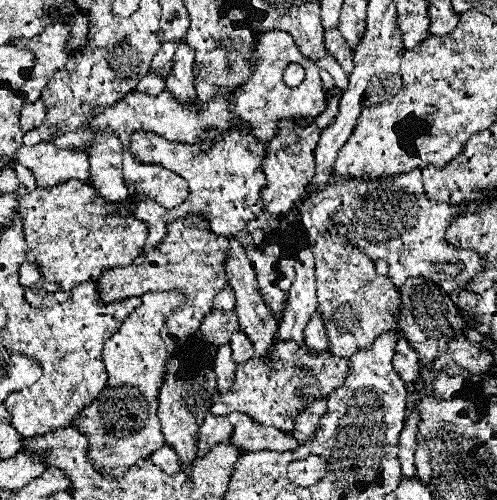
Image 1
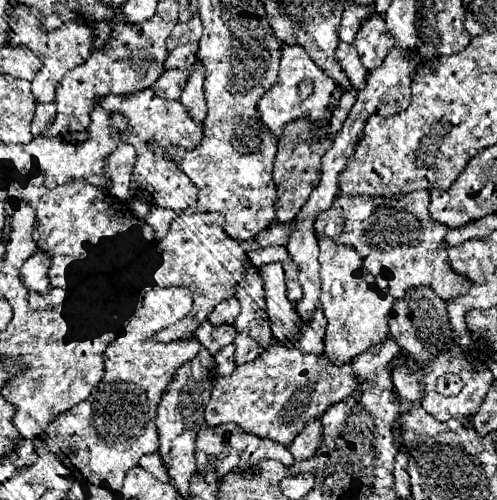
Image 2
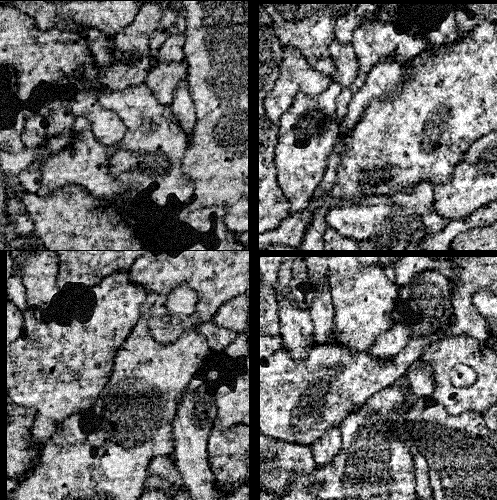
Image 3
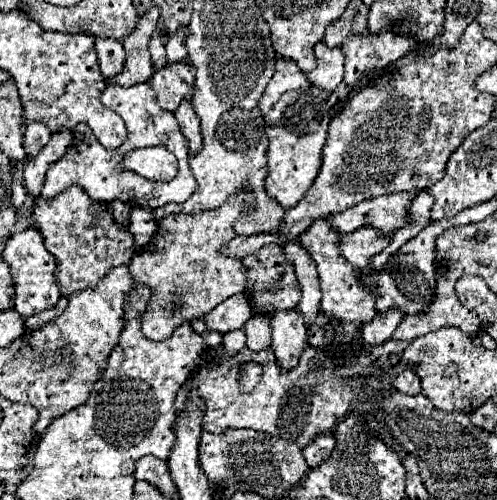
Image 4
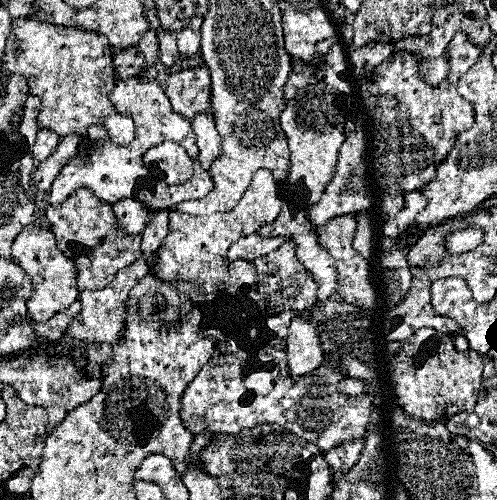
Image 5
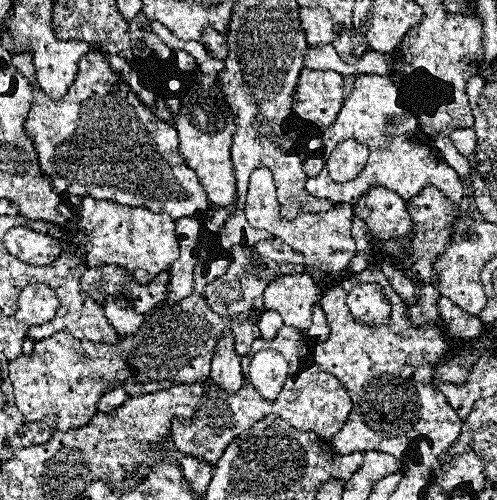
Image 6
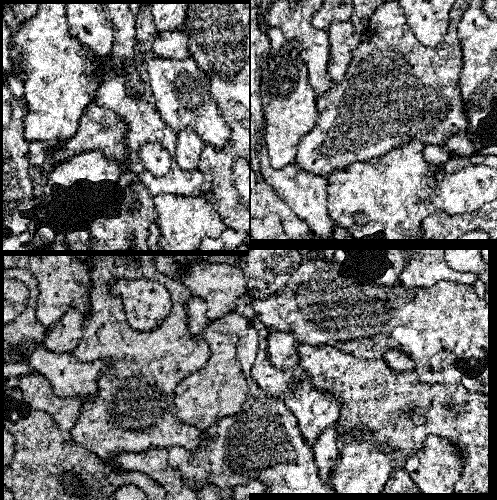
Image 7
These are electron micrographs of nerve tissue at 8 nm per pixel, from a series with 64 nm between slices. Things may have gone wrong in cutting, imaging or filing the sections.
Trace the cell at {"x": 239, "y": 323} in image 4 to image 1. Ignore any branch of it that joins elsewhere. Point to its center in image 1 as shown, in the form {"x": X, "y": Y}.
{"x": 225, "y": 301}

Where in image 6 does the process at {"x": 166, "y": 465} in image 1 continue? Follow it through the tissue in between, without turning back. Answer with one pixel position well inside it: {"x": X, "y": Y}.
{"x": 375, "y": 464}

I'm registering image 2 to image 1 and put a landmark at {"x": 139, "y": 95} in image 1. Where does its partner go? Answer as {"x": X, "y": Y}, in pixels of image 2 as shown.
{"x": 151, "y": 96}

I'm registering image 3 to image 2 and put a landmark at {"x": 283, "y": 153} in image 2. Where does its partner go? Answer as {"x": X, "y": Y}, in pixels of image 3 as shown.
{"x": 284, "y": 148}

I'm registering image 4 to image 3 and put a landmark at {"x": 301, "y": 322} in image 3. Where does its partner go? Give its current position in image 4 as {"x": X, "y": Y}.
{"x": 290, "y": 316}

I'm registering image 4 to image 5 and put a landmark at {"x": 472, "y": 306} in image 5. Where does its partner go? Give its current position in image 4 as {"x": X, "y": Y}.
{"x": 494, "y": 303}

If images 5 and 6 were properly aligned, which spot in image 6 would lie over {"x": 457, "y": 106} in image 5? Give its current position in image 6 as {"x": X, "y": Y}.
{"x": 33, "y": 112}

